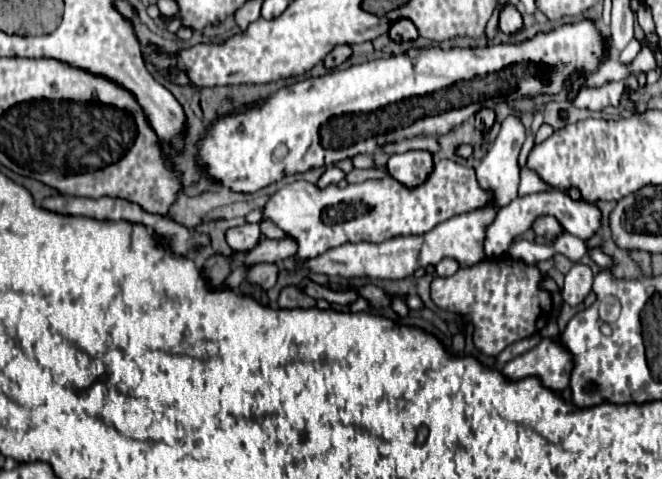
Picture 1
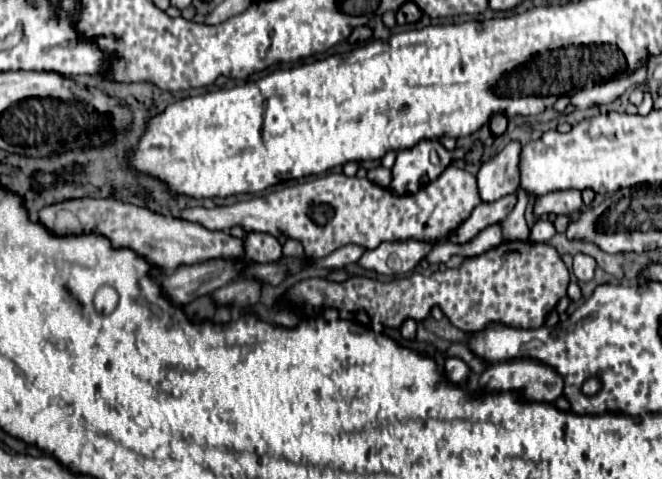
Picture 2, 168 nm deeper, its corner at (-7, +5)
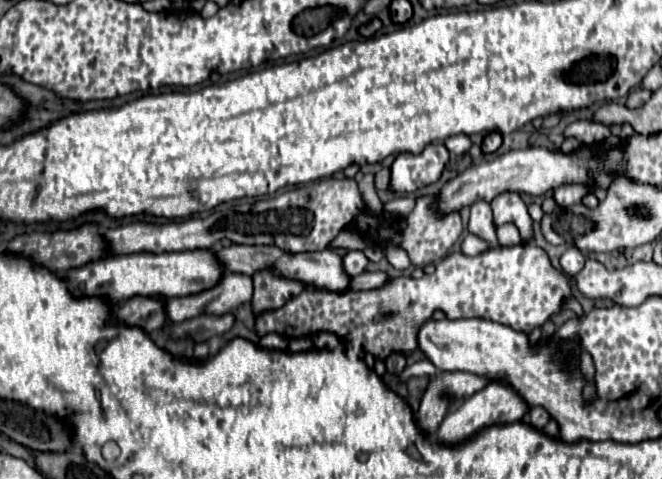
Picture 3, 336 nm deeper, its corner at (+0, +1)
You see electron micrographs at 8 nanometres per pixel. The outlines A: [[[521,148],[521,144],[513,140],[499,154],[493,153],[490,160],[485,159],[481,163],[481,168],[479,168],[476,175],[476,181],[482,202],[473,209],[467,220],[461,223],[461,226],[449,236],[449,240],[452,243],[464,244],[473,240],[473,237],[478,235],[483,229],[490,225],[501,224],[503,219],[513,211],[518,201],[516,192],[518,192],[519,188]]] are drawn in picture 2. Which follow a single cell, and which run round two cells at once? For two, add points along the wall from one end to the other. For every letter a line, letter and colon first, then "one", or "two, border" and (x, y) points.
A: two, border (515, 193), (510, 192), (491, 202), (481, 202)

